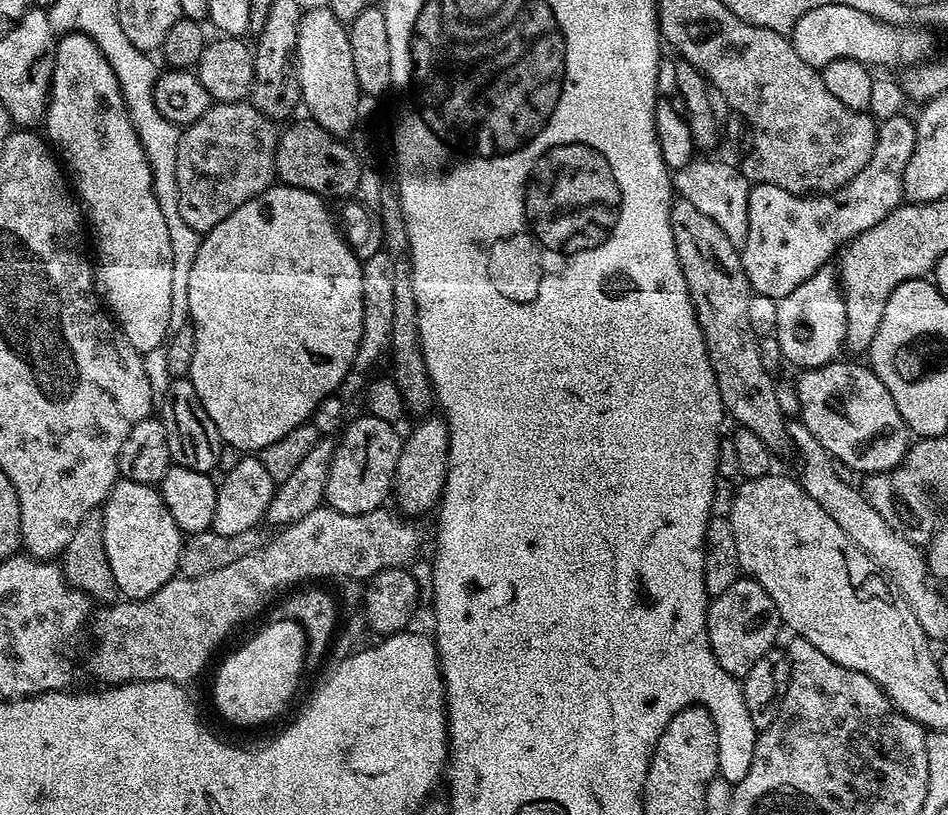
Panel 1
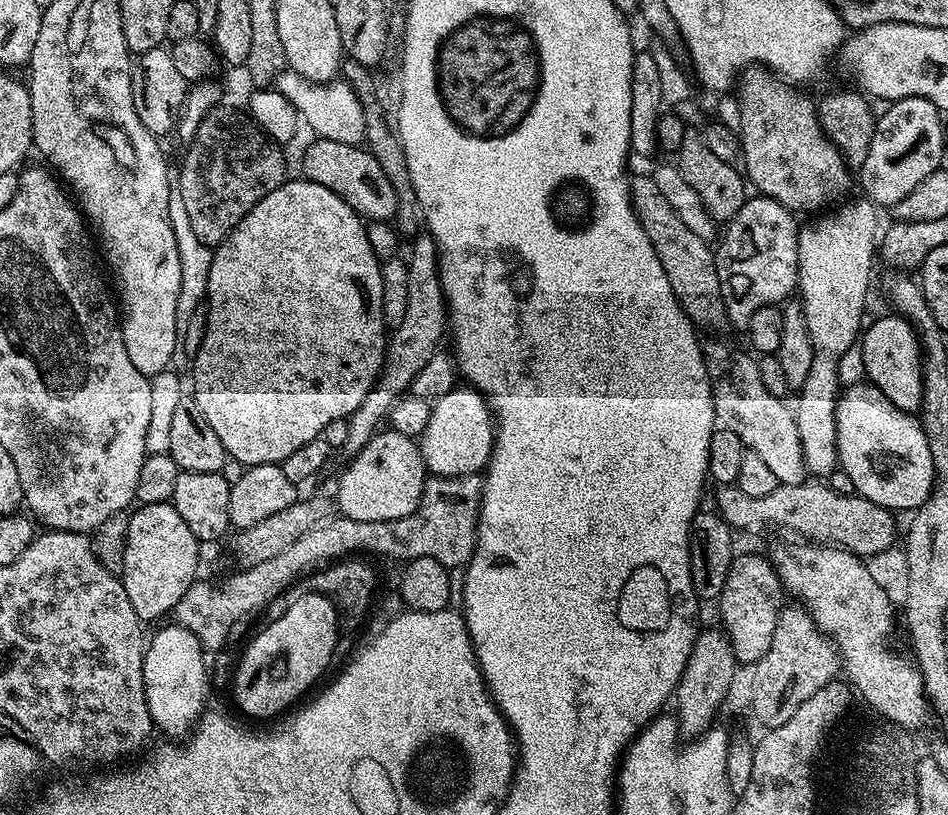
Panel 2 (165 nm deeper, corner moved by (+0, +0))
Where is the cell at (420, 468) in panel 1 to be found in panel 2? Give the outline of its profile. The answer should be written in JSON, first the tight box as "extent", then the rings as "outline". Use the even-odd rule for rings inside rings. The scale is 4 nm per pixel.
{"extent":[418,386,496,476],"outline":[[[457,386],[446,394],[435,397],[430,422],[426,424],[426,430],[422,430],[418,438],[425,469],[433,476],[474,476],[483,473],[492,456],[495,441],[496,421],[492,409],[489,408],[486,397],[471,386]]]}

